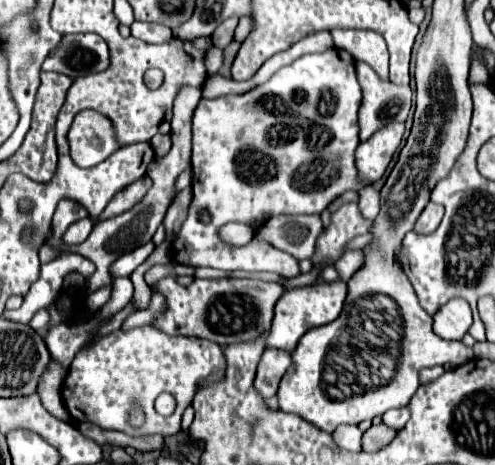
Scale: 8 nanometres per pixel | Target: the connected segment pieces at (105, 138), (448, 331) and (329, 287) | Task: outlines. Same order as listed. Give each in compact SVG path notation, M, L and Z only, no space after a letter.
M81 110L69 130L71 158L77 166L97 166L119 150L111 120L95 110Z
M453 298L435 316L433 330L445 340L461 340L471 328L471 308L465 300Z
M319 282L315 286L303 286L303 288L293 288L287 290L277 306L275 306L275 316L273 316L273 324L271 324L271 332L267 336L267 348L275 348L275 350L287 350L293 352L299 338L317 326L329 324L333 322L343 308L347 296L347 284L345 282Z

